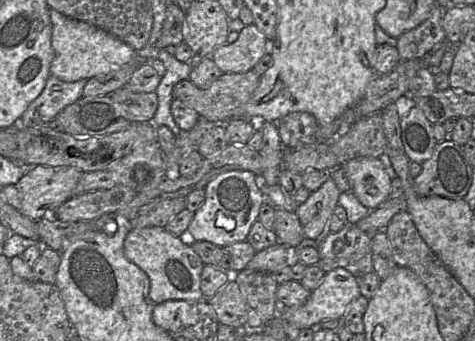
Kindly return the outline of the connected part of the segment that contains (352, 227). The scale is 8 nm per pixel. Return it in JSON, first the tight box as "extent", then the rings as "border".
{"extent":[316,223,373,278],"border":[[[346,223],[340,231],[330,232],[320,241],[316,266],[325,273],[341,267],[356,278],[373,272],[371,236],[355,224]]]}

